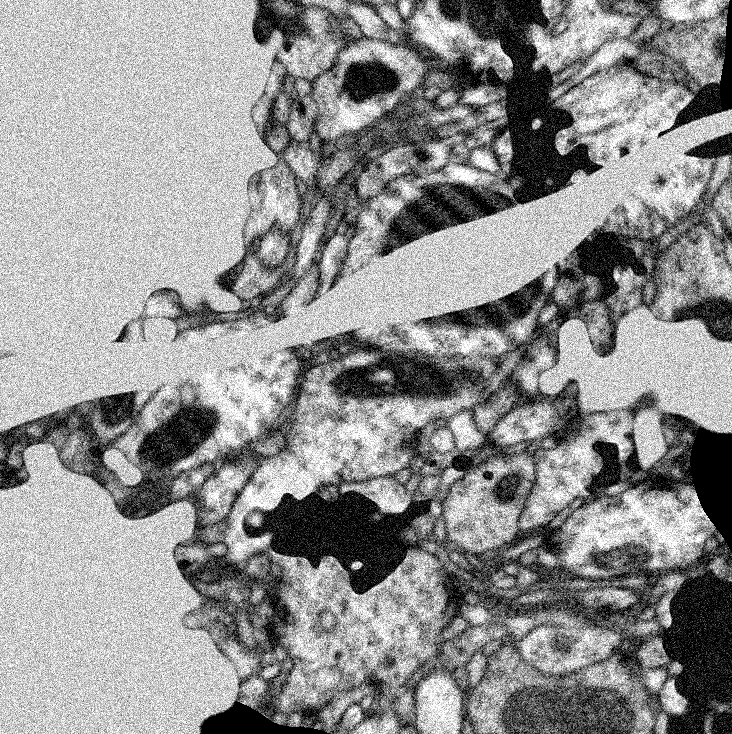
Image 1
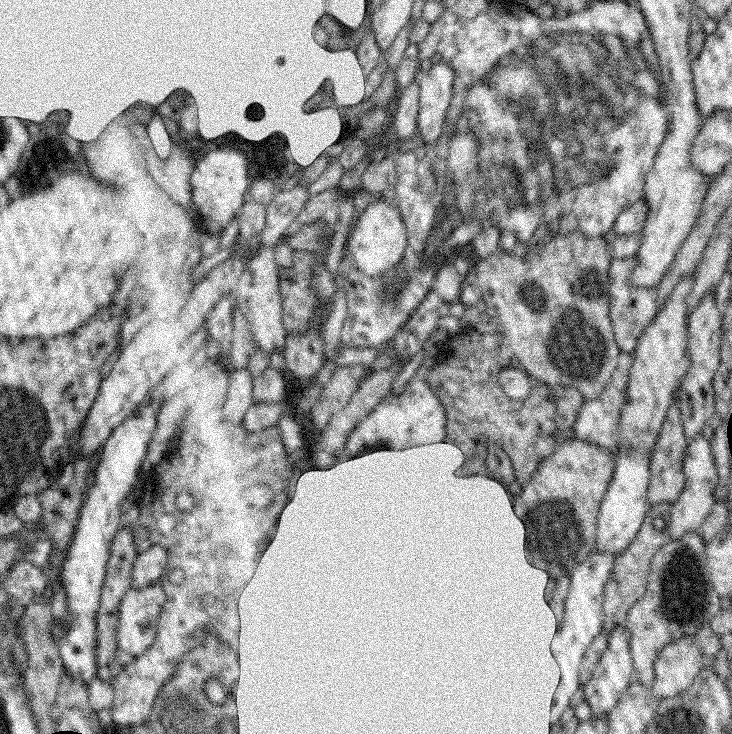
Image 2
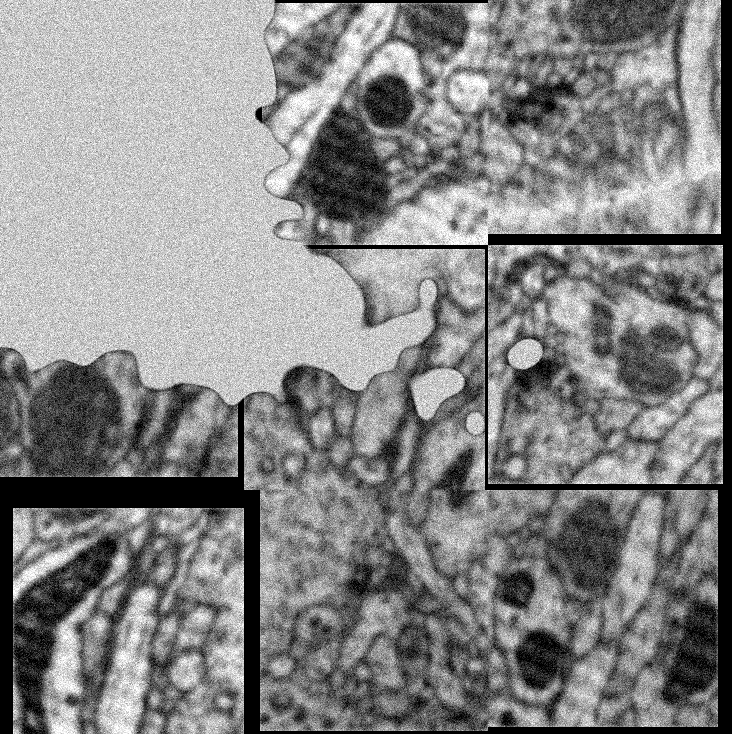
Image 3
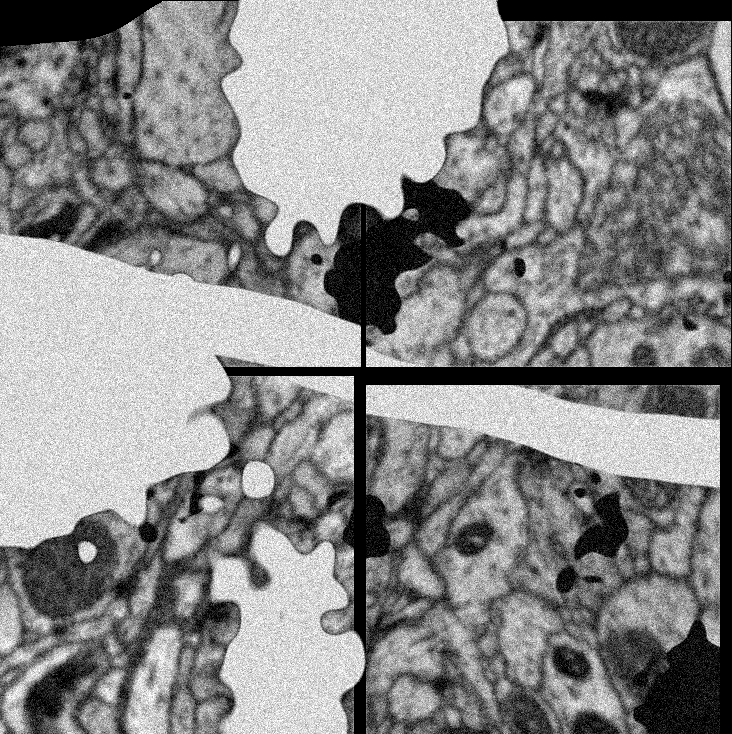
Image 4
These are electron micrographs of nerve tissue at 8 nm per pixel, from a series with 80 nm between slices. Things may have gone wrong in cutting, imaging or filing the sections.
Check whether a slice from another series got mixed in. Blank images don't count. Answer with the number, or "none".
1

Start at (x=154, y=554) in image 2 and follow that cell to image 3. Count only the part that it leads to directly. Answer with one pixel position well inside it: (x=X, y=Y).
(x=195, y=625)

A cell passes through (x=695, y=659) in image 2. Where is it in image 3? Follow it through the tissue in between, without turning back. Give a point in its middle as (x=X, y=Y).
(x=692, y=721)

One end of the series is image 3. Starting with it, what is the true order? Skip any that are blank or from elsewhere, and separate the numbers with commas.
3, 4, 2

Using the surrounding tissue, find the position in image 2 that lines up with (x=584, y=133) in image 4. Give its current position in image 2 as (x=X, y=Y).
(x=468, y=34)

